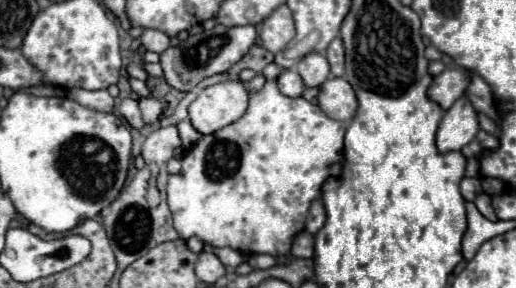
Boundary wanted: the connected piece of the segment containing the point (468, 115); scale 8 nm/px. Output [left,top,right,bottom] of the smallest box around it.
[437,95,479,153]

